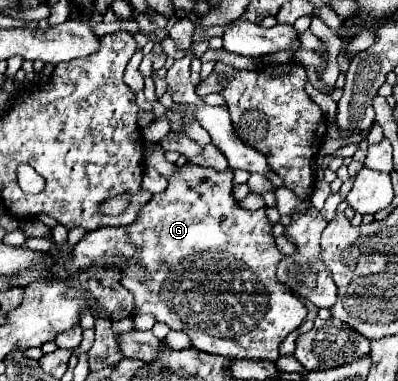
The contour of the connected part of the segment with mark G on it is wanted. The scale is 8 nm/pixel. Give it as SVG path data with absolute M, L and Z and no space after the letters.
M153 144L153 150L151 150L151 156L147 160L149 166L153 166L159 174L167 176L169 180L169 186L165 192L161 194L155 194L141 210L139 210L139 216L135 218L135 222L127 228L99 228L99 230L93 230L93 232L87 232L73 248L71 248L71 254L67 252L65 256L57 256L55 258L55 278L71 278L87 268L119 268L121 270L121 286L127 288L133 296L135 296L135 306L137 306L137 314L155 314L155 318L163 324L167 324L171 330L181 330L185 332L189 338L191 338L191 344L193 348L201 350L201 352L207 352L207 354L213 354L213 352L239 352L237 356L227 356L227 358L261 358L261 360L271 360L275 362L279 358L279 344L287 338L287 334L291 334L307 316L307 308L305 304L295 296L291 294L283 284L279 284L275 280L275 270L277 270L277 264L281 262L283 254L277 250L275 246L275 238L271 234L271 224L269 224L269 218L265 214L265 208L261 210L255 210L255 212L249 212L249 210L243 210L237 200L233 198L233 172L231 170L225 170L225 172L217 172L217 170L211 170L211 168L201 168L201 166L193 166L193 164L185 164L181 170L175 168L175 164L167 162L165 160L165 154L163 154L163 148L159 144Z

